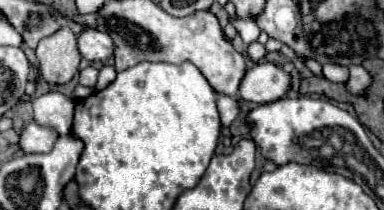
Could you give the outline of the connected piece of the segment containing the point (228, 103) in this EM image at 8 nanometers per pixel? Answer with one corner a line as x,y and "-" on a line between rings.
219,95
217,109
219,109
219,115
221,115
223,127
229,127
239,117
239,113
241,113
241,101
233,99
229,95

